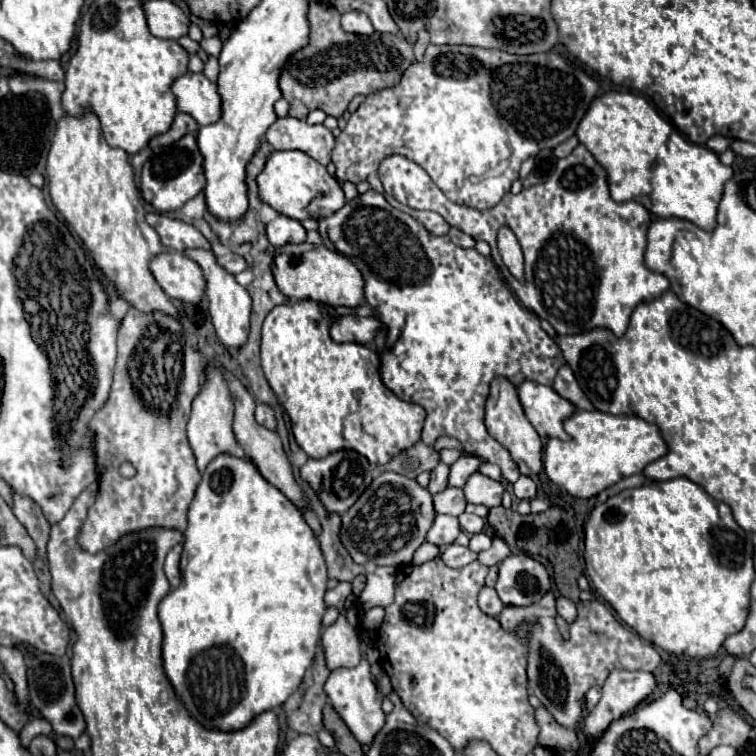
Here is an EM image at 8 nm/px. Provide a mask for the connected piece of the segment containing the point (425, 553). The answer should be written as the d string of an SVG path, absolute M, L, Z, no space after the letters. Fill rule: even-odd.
M423 542L423 544L417 548L415 556L413 556L413 564L423 564L423 562L429 562L429 560L435 560L439 554L441 554L441 552L439 552L437 546L433 546L433 544L429 544L429 542Z

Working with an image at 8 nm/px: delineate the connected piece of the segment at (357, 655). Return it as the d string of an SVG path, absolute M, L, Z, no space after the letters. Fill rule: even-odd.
M345 614L337 618L335 624L327 626L321 636L321 644L327 656L327 668L335 670L341 666L354 667L362 659L357 628L353 628Z

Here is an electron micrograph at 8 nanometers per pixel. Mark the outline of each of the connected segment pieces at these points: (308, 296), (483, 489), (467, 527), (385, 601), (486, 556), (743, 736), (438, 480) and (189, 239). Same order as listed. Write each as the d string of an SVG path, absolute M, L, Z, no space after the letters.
M285 244L281 248L275 250L275 258L271 264L271 272L275 278L277 288L281 290L281 294L285 294L289 300L315 300L327 306L347 306L347 308L355 308L363 302L363 276L361 272L355 268L355 264L341 256L335 250L327 250L323 244L315 246L315 244Z
M479 472L471 474L467 478L467 484L463 486L465 498L471 504L483 504L487 508L499 506L501 504L501 494L503 494L503 484L495 482Z
M463 512L459 516L459 524L461 524L461 530L467 532L467 534L479 534L479 532L485 530L485 518L481 518L477 514Z
M379 566L375 572L367 574L365 590L359 596L361 610L367 612L373 606L389 606L389 602L393 600L393 580L395 568L391 566Z
M493 538L493 546L489 548L489 550L483 550L483 552L479 552L479 562L481 564L485 564L485 566L495 566L495 564L499 564L503 558L507 558L511 554L511 550L509 550L509 546L501 540L501 538Z
M723 710L721 718L713 724L711 732L701 738L699 748L701 754L709 754L719 744L731 744L741 746L747 738L750 738L751 726L747 722L741 722L741 716L735 716L733 710Z
M439 462L437 468L431 470L431 482L429 482L427 490L429 490L431 494L437 494L437 492L445 490L445 488L447 488L447 474L449 474L449 466L443 464L443 462Z
M147 214L147 224L155 228L165 248L173 248L177 252L185 252L187 248L211 248L209 240L191 224L167 218L163 214Z

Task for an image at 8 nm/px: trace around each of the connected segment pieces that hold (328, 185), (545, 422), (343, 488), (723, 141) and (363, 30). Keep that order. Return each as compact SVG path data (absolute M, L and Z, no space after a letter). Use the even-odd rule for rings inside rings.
M299 150L271 152L271 156L265 162L265 168L257 176L257 188L261 202L269 204L273 210L293 220L321 220L331 216L345 204L341 184L333 176L329 176L325 166L321 166L317 160L309 158L305 152Z
M523 380L517 386L517 394L527 420L543 440L551 436L559 440L569 438L561 424L575 412L575 406L569 400L561 398L551 386L535 384L533 380Z
M339 450L319 460L321 468L321 494L329 514L343 514L355 504L363 490L371 484L371 468L365 456L353 450Z
M715 135L706 142L706 146L714 152L720 154L729 148L731 142L732 140L727 137Z
M347 12L341 16L341 26L345 32L351 34L361 34L361 36L369 36L373 32L371 20L363 14L363 12Z

